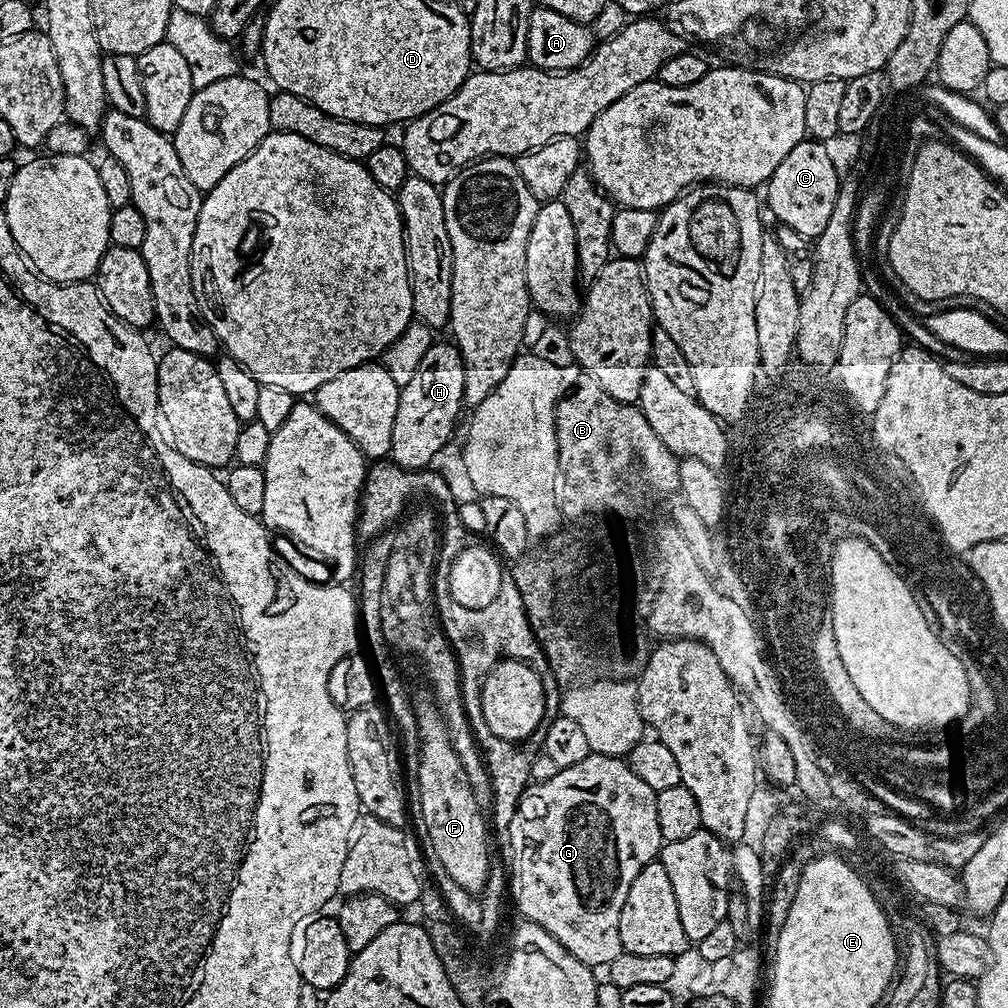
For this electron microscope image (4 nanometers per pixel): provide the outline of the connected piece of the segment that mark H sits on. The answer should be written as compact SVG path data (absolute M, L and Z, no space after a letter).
M434 342L426 350L414 378L400 390L390 453L394 463L407 470L426 468L430 458L452 439L458 427L456 419L466 408L463 398L465 379L462 354L454 343Z

